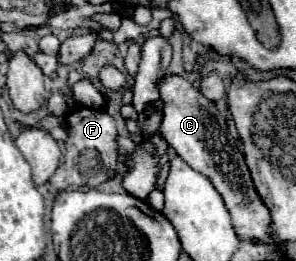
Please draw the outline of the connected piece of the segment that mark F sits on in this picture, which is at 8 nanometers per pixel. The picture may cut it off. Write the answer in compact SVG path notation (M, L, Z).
M78 108L68 118L68 140L64 162L58 166L56 174L50 178L50 192L58 192L62 188L98 188L106 180L112 178L112 172L118 170L120 148L116 142L116 124L106 110L96 108Z

